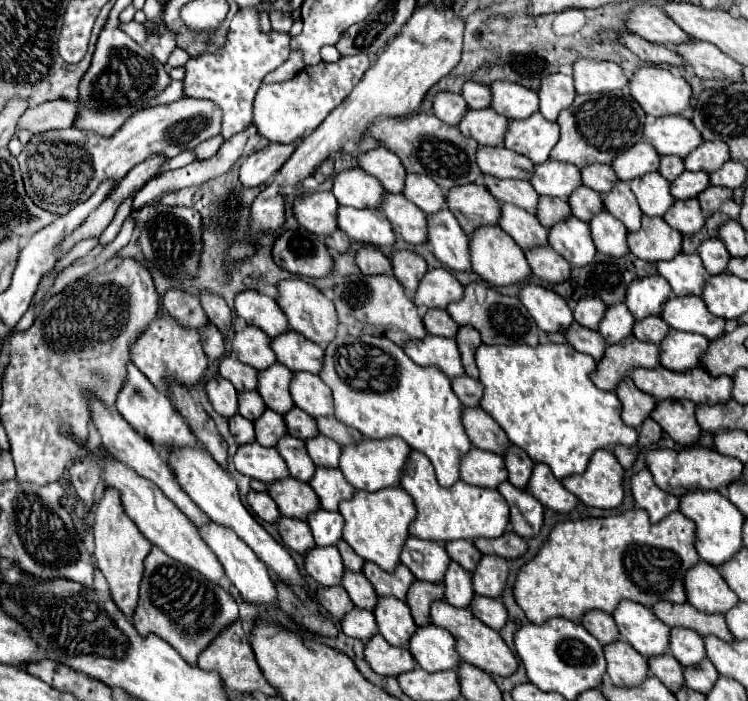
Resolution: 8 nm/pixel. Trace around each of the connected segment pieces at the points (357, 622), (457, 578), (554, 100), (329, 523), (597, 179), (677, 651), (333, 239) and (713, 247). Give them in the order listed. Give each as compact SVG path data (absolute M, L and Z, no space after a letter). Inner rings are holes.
M355 608L355 610L351 610L351 614L347 614L341 620L341 630L351 638L369 642L377 634L377 620L375 620L373 612Z
M455 562L449 564L443 584L445 584L445 600L447 600L451 606L467 608L467 606L471 604L471 600L475 598L471 572L467 572L465 568L461 568L461 566L455 564Z
M551 74L547 80L543 80L539 88L539 112L551 120L557 122L561 110L571 108L577 92L573 86L573 76L565 74Z
M315 512L307 518L307 524L313 530L313 538L317 546L337 546L337 542L343 538L343 526L345 520L339 512Z
M593 164L591 168L583 168L581 176L583 176L583 184L593 188L593 190L597 190L599 194L611 192L613 186L619 182L619 178L613 172L613 168L603 166L603 164Z
M689 628L671 630L671 652L683 666L697 666L707 658L703 638Z
M335 230L331 236L325 238L325 244L327 244L331 254L343 254L343 252L349 250L351 240L349 240L349 236L343 230Z
M709 238L709 240L701 242L697 252L699 252L699 256L701 256L703 264L705 264L705 270L711 276L727 272L727 264L731 260L731 254L727 252L725 244L719 238Z

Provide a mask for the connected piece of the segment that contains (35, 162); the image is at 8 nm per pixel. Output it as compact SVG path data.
M183 98L173 104L161 104L137 112L111 138L79 132L75 128L51 130L33 136L19 154L19 166L31 200L43 210L67 214L75 204L89 200L101 182L119 182L135 164L147 160L151 154L159 152L173 158L185 148L197 148L219 132L221 112L213 102Z

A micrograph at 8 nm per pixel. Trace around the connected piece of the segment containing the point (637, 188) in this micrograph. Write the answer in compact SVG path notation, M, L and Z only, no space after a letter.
M659 172L647 174L639 180L631 180L631 190L639 200L643 214L647 216L663 216L675 202L675 198L671 196L669 180Z

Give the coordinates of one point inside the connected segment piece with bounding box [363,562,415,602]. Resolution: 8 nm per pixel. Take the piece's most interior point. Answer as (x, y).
(397, 584)

